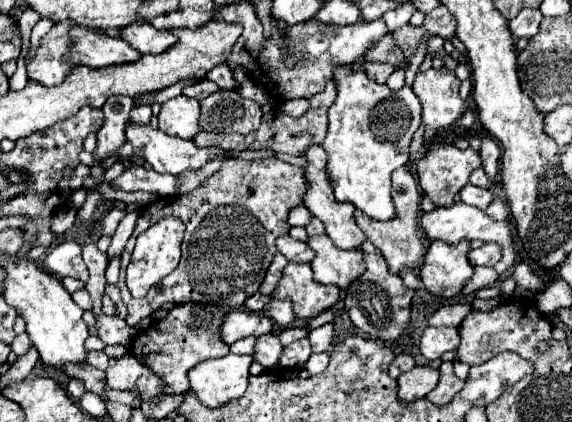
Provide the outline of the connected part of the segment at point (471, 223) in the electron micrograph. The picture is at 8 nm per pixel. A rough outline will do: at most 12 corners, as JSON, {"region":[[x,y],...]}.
{"region":[[455,203],[423,213],[427,239],[499,243],[495,265],[505,275],[515,263],[511,227],[473,205]]}

